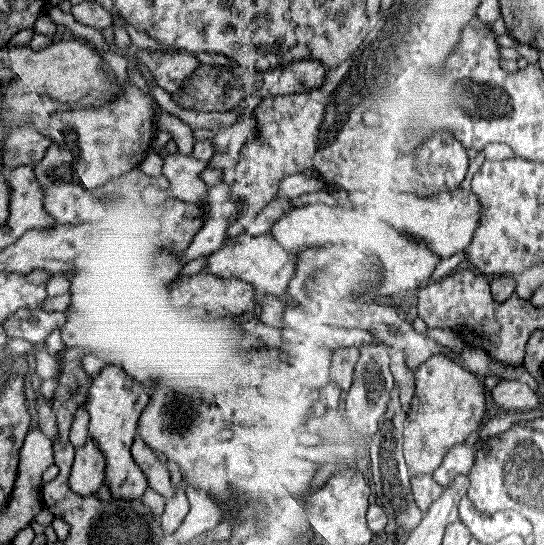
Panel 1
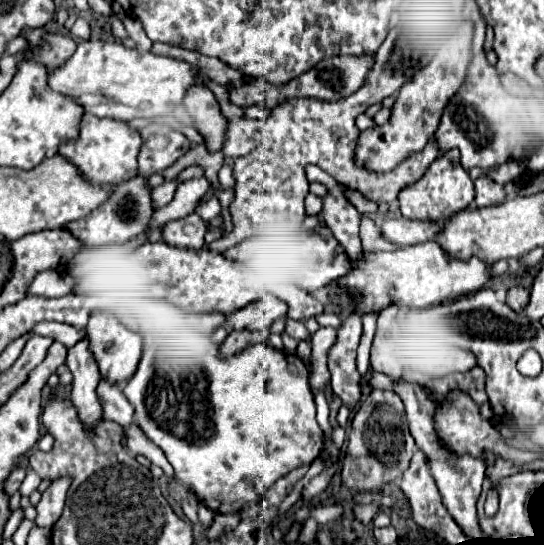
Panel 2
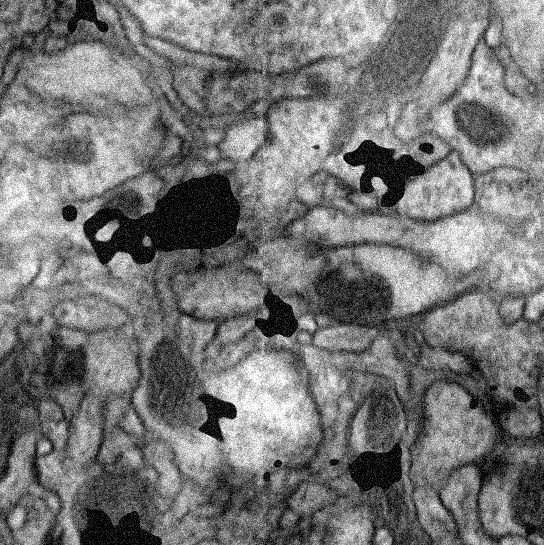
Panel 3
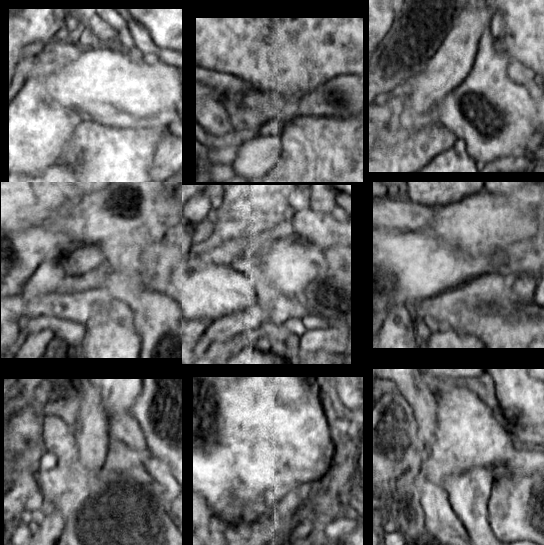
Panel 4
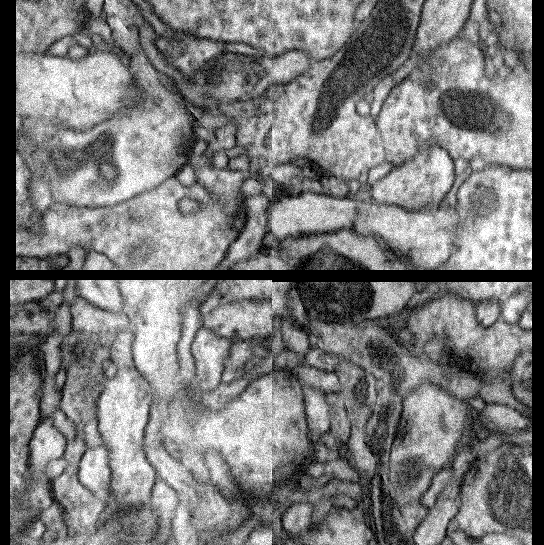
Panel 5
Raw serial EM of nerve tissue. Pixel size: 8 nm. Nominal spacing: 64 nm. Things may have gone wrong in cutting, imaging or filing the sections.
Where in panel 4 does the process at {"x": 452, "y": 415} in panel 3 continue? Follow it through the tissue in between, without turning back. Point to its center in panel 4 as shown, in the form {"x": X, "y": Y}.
{"x": 468, "y": 436}

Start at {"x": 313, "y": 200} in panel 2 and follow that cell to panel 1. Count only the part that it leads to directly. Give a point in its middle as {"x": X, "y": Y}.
{"x": 295, "y": 185}

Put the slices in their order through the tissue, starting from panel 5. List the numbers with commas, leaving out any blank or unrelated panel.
5, 1, 3, 4, 2

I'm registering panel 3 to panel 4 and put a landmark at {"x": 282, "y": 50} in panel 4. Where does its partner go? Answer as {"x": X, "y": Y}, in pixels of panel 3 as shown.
{"x": 267, "y": 32}

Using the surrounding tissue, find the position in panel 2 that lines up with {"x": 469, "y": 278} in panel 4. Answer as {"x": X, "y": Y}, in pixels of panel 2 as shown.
{"x": 459, "y": 293}

